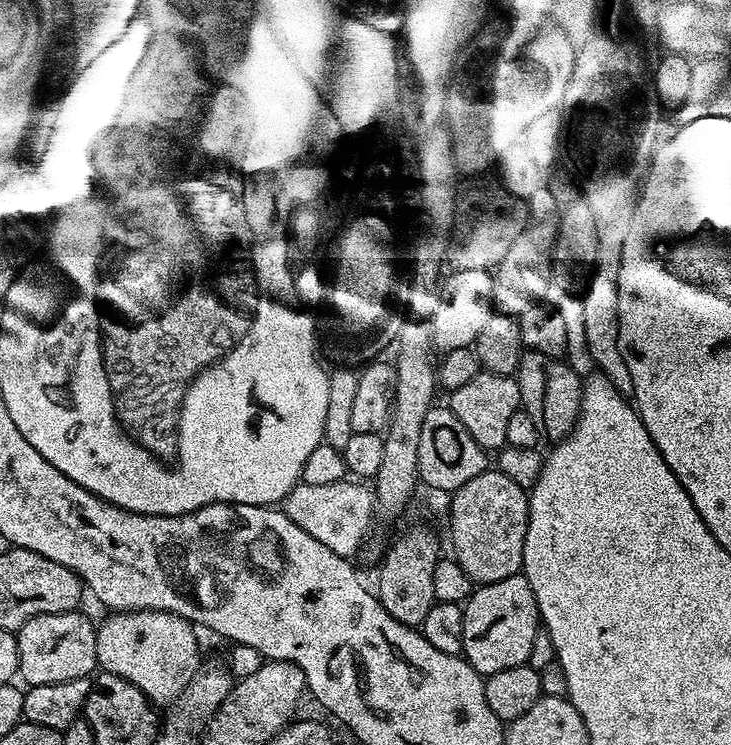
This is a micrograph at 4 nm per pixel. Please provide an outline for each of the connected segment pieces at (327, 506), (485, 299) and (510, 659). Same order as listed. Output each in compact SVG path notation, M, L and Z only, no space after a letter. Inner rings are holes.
M345 478L330 482L327 486L314 486L303 482L295 484L282 501L282 510L290 522L302 526L306 534L318 538L322 546L330 546L334 554L355 557L355 552L364 544L368 531L372 528L374 513L373 489L367 483ZM356 483L356 484L355 484Z
M452 270L449 273L439 285L437 306L430 319L432 347L440 354L452 348L475 345L478 330L482 330L482 325L494 314L491 271Z
M517 574L502 578L502 582L479 585L462 607L462 655L476 672L487 678L498 674L498 670L527 664L530 646L534 646L534 634L542 627L542 621L534 590L530 590L530 582L524 575Z

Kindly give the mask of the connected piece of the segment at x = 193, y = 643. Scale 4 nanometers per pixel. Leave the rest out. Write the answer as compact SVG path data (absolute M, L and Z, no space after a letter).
M112 612L96 629L96 663L100 672L109 672L142 690L153 705L171 706L190 686L202 667L200 644L196 641L197 629L192 621L183 620L173 612Z

